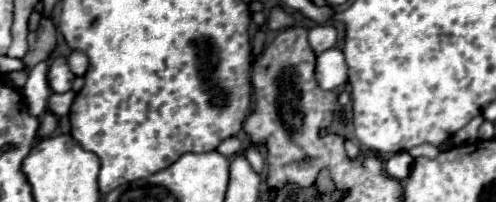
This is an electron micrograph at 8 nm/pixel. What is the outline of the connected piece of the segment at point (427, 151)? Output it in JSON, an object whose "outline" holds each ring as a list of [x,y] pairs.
{"outline":[[[420,144],[420,146],[416,146],[416,148],[412,148],[412,150],[408,150],[414,158],[416,156],[426,156],[426,158],[436,158],[436,154],[440,152],[436,146],[432,146],[432,144]]]}

